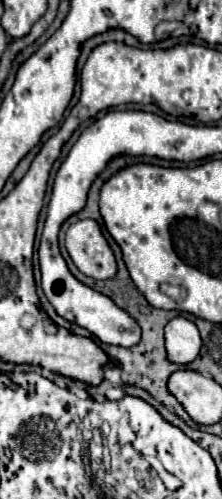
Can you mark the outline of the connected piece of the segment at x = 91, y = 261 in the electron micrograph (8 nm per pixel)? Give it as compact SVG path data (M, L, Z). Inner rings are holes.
M79 220L69 226L65 248L75 266L89 278L109 280L117 274L117 260L95 220Z

